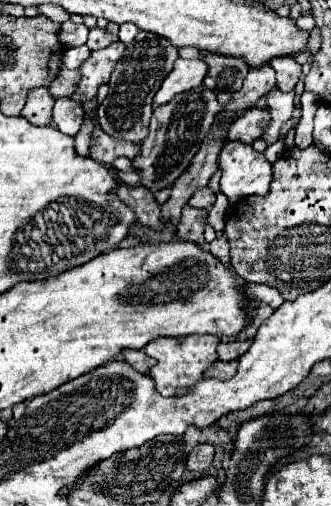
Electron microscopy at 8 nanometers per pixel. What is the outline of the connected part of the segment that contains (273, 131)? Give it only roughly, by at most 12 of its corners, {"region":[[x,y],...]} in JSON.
{"region":[[271,90],[267,108],[271,124],[263,136],[273,144],[293,112],[293,96]]}

